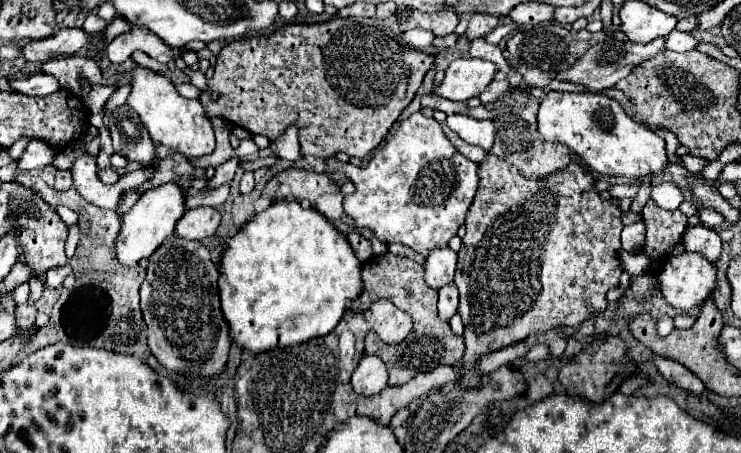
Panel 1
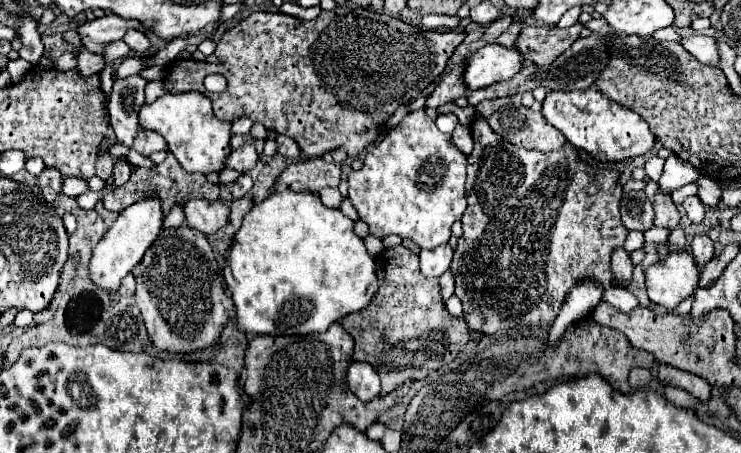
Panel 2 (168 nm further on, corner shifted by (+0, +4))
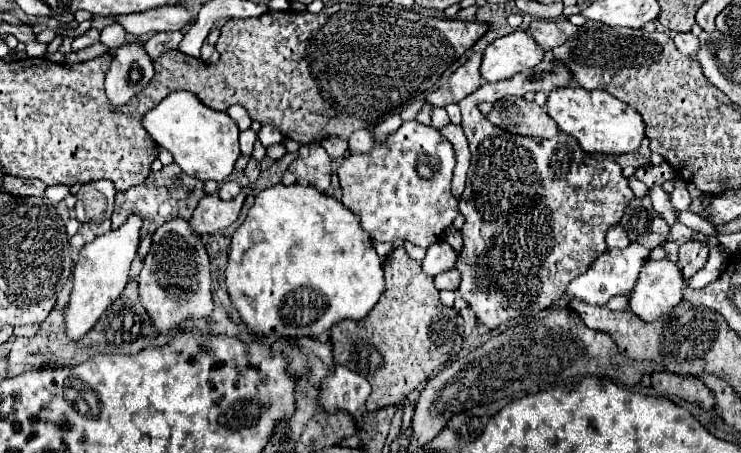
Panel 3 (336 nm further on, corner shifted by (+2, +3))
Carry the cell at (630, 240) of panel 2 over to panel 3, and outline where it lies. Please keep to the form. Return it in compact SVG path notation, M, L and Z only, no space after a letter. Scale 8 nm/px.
M631 243L625 249L607 249L583 275L579 275L569 283L567 295L573 299L587 301L591 305L605 305L615 295L629 295L647 257L649 257L649 249L645 249L639 243Z

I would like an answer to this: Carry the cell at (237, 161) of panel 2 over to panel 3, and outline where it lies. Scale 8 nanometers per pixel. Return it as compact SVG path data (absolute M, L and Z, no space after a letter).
M247 129L247 131L241 131L239 133L239 143L241 143L241 153L243 155L251 155L253 151L253 145L257 141L257 135L253 129Z

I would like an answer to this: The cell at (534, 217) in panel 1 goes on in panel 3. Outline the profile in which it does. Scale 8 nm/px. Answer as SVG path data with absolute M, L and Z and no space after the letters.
M549 51L535 69L527 69L503 81L485 83L475 93L459 101L463 113L461 127L471 151L471 167L467 171L467 187L459 203L459 209L465 215L465 225L461 229L465 247L459 253L455 265L461 271L461 285L457 291L475 311L479 321L489 329L495 329L507 319L517 317L523 309L543 311L553 307L555 301L561 301L567 285L575 277L585 273L589 265L607 251L607 229L621 221L623 209L635 197L629 187L629 179L621 173L621 165L607 157L601 159L587 155L579 147L575 137L565 133L559 133L551 139L535 139L525 135L512 137L512 133L491 125L477 109L481 101L495 103L495 97L519 97L527 91L551 91L555 87L565 87L571 83L571 73L567 73L567 69L559 61L553 61L553 55Z

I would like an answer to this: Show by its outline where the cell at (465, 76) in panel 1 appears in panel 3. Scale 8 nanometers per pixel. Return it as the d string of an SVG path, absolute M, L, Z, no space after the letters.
M515 31L493 41L481 65L481 75L487 81L507 79L523 69L531 69L543 61L545 51L539 49L535 39L527 31Z

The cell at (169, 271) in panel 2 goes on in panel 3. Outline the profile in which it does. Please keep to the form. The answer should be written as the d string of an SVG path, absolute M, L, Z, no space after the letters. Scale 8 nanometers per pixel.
M171 219L153 233L153 243L139 275L139 301L157 331L169 331L191 317L203 319L211 315L213 299L207 249L185 219Z

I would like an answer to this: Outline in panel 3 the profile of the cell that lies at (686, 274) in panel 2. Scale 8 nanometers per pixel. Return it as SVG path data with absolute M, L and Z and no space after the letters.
M647 259L633 293L629 293L629 311L643 321L657 321L681 301L683 289L685 279L675 263Z

